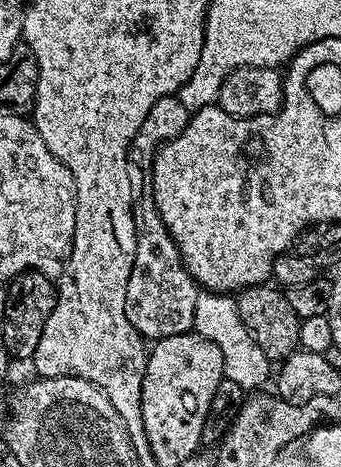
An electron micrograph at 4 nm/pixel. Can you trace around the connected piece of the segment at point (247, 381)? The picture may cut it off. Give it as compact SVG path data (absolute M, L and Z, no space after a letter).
M202 290L197 299L194 313L194 332L209 341L213 341L221 350L223 375L229 381L236 382L244 391L255 391L266 383L273 363L264 350L253 340L241 321L238 302L227 293Z

